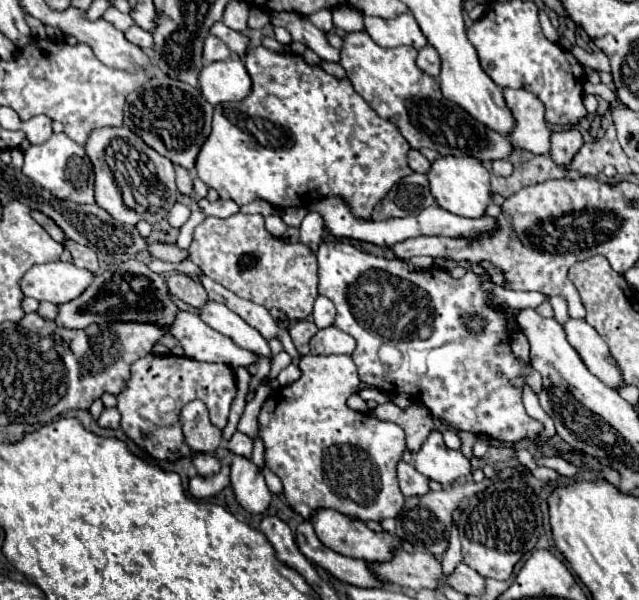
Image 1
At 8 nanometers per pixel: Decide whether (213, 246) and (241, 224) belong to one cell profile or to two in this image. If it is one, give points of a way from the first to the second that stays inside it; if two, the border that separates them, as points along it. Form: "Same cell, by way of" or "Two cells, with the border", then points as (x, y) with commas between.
Same cell, by way of (226, 237)

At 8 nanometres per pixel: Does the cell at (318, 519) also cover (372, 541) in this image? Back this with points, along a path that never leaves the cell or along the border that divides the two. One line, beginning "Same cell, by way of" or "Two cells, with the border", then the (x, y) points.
Same cell, by way of (348, 548)

